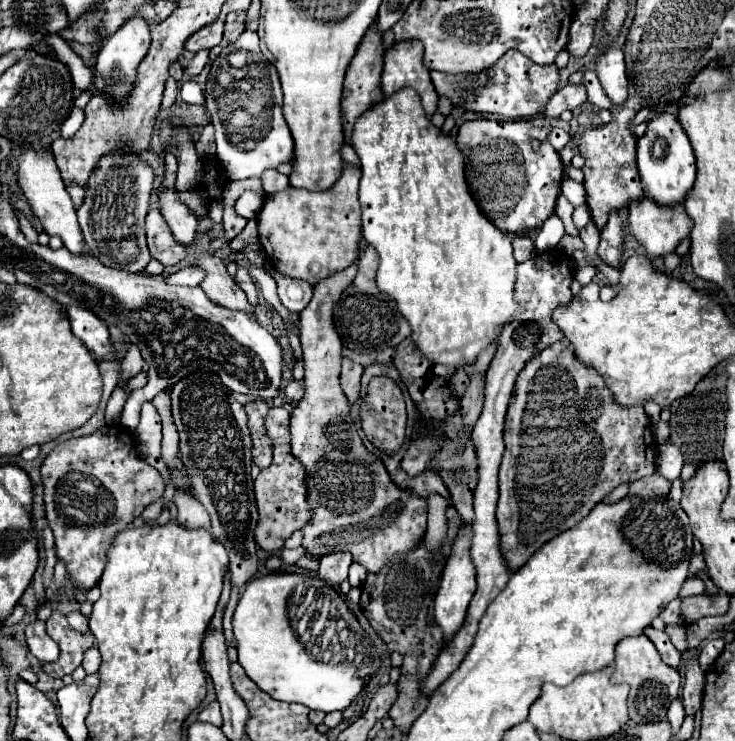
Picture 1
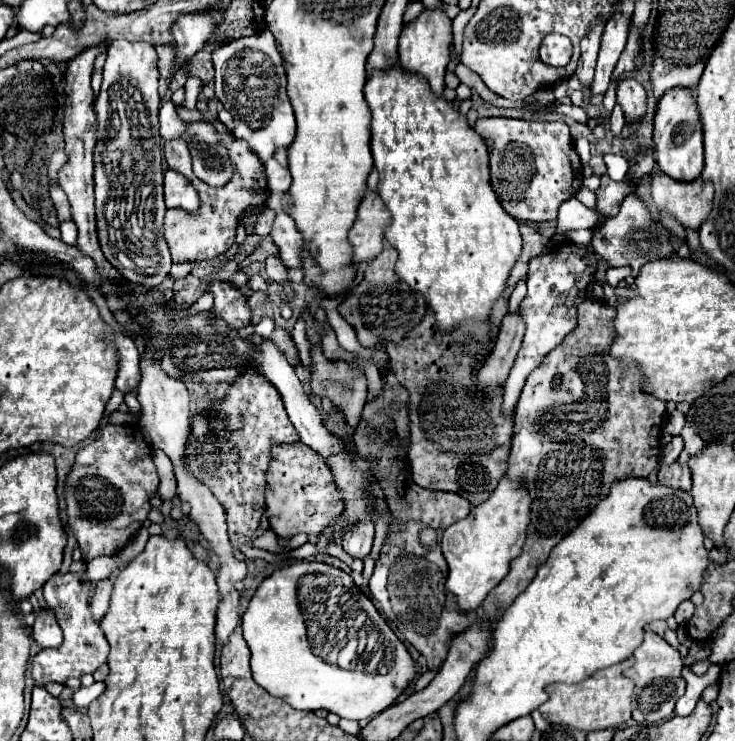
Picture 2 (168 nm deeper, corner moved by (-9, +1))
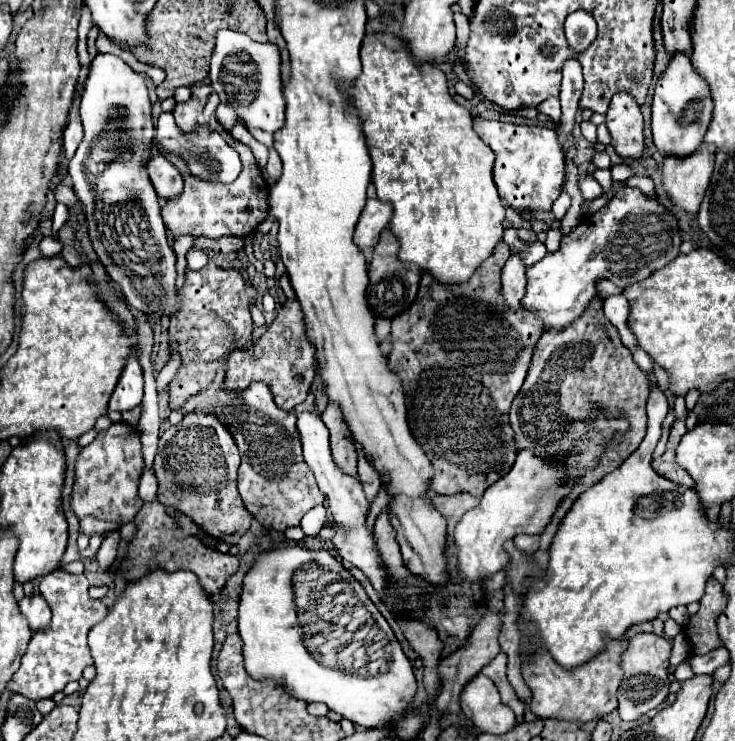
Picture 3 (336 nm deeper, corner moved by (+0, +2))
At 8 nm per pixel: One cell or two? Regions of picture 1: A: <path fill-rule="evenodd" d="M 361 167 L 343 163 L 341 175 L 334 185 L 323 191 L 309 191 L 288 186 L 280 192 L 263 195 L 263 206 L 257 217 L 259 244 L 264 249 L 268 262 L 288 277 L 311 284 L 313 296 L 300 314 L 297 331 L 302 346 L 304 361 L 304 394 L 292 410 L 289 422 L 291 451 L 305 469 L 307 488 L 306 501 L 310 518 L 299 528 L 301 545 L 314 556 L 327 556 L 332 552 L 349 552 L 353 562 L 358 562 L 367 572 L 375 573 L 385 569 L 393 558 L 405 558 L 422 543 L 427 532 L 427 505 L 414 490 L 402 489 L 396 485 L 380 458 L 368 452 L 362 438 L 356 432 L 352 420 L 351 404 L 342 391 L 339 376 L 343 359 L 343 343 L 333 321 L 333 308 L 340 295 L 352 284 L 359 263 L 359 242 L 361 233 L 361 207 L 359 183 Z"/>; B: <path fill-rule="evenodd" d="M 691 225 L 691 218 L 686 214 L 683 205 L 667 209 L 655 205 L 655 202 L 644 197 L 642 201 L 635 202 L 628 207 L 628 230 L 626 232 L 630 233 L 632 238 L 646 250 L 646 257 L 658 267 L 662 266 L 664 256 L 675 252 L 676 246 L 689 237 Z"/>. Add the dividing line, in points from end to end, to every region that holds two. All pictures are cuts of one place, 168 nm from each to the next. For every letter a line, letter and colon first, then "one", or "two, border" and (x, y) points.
A: two, border (357, 257), (349, 265), (328, 277), (320, 279), (313, 287)
B: one

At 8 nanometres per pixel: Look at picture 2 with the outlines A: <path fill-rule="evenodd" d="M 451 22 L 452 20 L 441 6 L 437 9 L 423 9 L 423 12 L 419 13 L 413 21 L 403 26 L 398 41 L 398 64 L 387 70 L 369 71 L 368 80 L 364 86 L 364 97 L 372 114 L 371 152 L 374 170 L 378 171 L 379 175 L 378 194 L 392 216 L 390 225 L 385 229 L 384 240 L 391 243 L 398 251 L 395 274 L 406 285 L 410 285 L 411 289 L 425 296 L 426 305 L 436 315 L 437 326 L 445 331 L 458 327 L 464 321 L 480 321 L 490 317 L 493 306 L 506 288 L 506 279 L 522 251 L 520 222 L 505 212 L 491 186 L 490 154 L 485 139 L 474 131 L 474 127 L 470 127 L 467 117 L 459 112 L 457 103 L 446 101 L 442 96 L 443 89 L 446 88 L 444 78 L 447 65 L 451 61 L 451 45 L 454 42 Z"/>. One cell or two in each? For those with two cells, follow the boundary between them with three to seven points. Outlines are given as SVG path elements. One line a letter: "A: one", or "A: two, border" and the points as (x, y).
A: two, border (398, 64), (406, 70), (419, 73), (427, 81), (430, 88), (435, 93), (441, 95)

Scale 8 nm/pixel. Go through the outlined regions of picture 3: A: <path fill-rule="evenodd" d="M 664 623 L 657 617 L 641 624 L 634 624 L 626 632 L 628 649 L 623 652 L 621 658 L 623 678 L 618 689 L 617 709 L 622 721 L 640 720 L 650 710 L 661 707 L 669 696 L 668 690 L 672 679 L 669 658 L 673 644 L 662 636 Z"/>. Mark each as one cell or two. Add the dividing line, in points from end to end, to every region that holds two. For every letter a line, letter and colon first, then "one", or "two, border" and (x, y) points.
A: two, border (661, 635), (651, 632), (638, 632), (627, 639)

